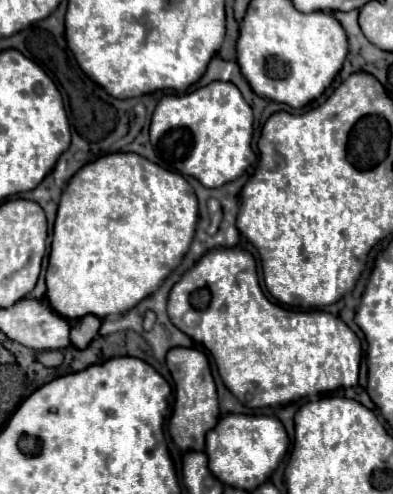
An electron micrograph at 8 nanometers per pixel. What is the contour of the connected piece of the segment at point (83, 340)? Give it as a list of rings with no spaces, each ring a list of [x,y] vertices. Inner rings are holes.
[[[86,315],[78,321],[74,321],[72,331],[70,331],[72,345],[78,349],[84,349],[96,337],[98,329],[100,329],[100,319],[96,315]]]

